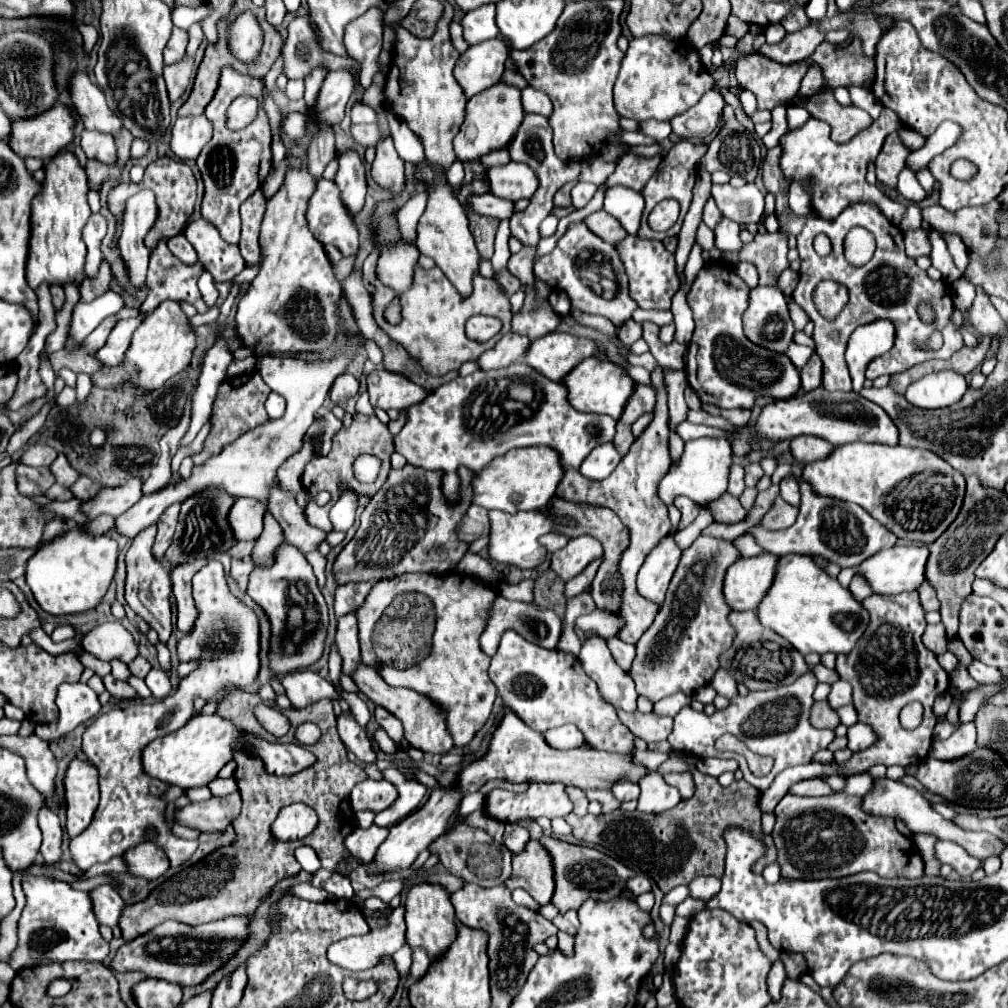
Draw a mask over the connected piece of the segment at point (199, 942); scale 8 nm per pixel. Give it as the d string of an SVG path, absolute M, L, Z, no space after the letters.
M248 915L226 917L220 921L204 923L200 927L190 927L178 921L166 921L148 931L146 935L140 935L130 943L124 943L118 949L112 967L116 971L142 971L154 979L166 979L182 985L196 985L204 981L210 973L220 969L220 965L230 955L234 955L234 951L246 937L246 923Z

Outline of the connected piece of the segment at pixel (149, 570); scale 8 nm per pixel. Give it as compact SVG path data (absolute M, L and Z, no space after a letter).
M150 525L148 529L140 531L130 549L126 551L126 603L158 633L160 641L168 641L172 635L172 609L170 609L170 569L154 559L152 545L156 537L156 527Z

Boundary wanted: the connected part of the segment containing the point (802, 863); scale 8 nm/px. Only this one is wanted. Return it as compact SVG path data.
M786 795L776 807L776 825L774 825L772 837L774 837L774 845L776 845L776 853L778 853L778 865L780 865L782 879L838 879L838 877L848 877L848 875L854 875L854 873L860 873L860 871L874 871L880 877L920 877L924 873L922 857L920 857L920 863L916 861L914 865L910 865L910 853L914 851L914 843L908 837L904 837L902 833L898 833L894 819L872 817L872 815L864 813L860 809L860 797L850 797L850 795L828 795L828 797Z

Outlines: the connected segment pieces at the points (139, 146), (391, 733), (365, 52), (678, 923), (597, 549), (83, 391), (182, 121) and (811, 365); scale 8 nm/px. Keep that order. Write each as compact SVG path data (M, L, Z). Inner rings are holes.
M134 139L130 157L132 157L132 159L142 159L142 157L148 153L148 147L150 147L150 143L148 143L146 139Z
M376 707L374 717L376 717L378 725L388 733L388 737L394 743L400 743L402 741L402 723L392 713L388 713L384 707Z
M370 9L362 17L354 19L344 33L344 47L350 57L362 63L362 85L372 83L372 75L378 69L376 57L382 49L382 11Z
M676 917L674 923L672 923L672 927L670 927L670 943L680 945L682 939L684 939L684 935L686 935L686 927L688 927L688 919Z
M580 535L568 539L566 547L552 553L550 567L562 581L568 581L574 575L582 573L592 561L600 557L602 557L602 547L598 539L590 535Z
M78 373L78 383L76 383L78 399L76 399L76 401L84 401L90 389L92 389L92 381L90 381L90 375L86 375L86 373Z
M204 115L178 117L172 127L170 147L178 159L186 161L196 159L210 139L212 139L212 125Z
M812 353L808 363L800 369L800 377L802 377L804 391L810 391L810 389L816 389L822 385L822 363L816 353Z

